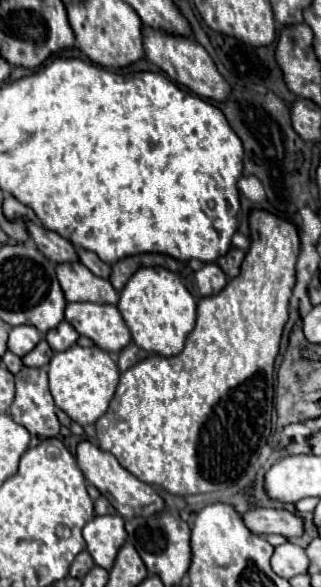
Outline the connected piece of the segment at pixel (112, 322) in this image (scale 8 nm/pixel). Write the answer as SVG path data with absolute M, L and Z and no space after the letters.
M73 302L65 308L65 320L107 352L119 352L131 340L131 332L113 304Z

